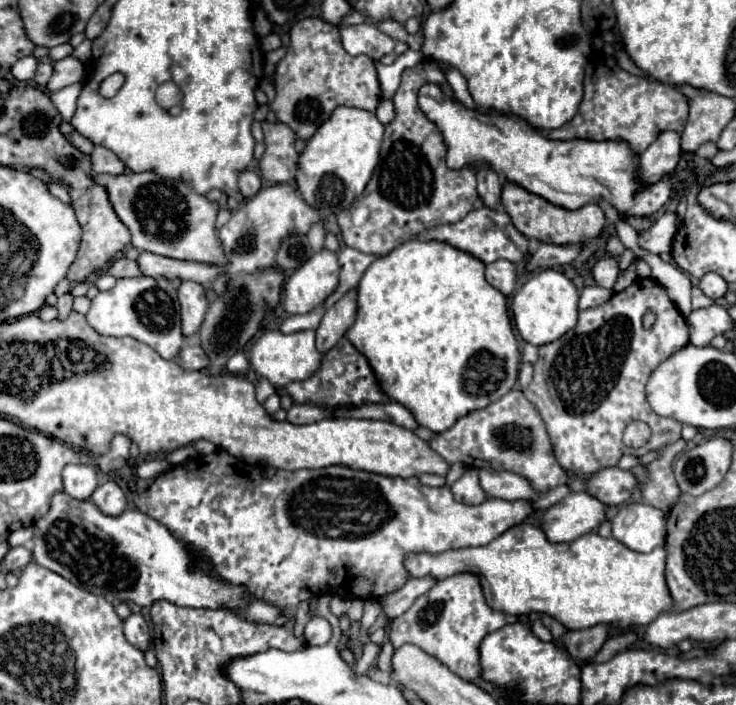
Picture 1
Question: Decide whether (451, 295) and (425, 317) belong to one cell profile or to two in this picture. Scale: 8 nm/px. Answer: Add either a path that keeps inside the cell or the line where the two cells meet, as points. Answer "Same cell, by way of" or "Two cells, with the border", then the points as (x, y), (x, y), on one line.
Same cell, by way of (452, 298), (436, 312)

